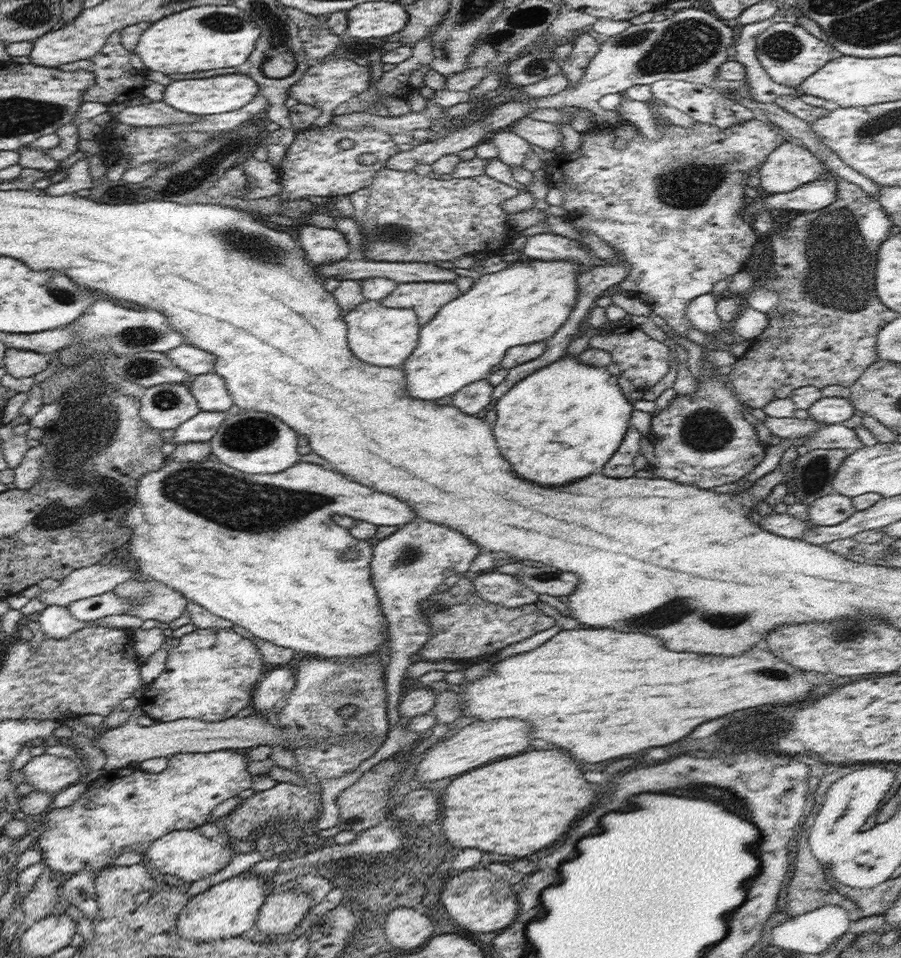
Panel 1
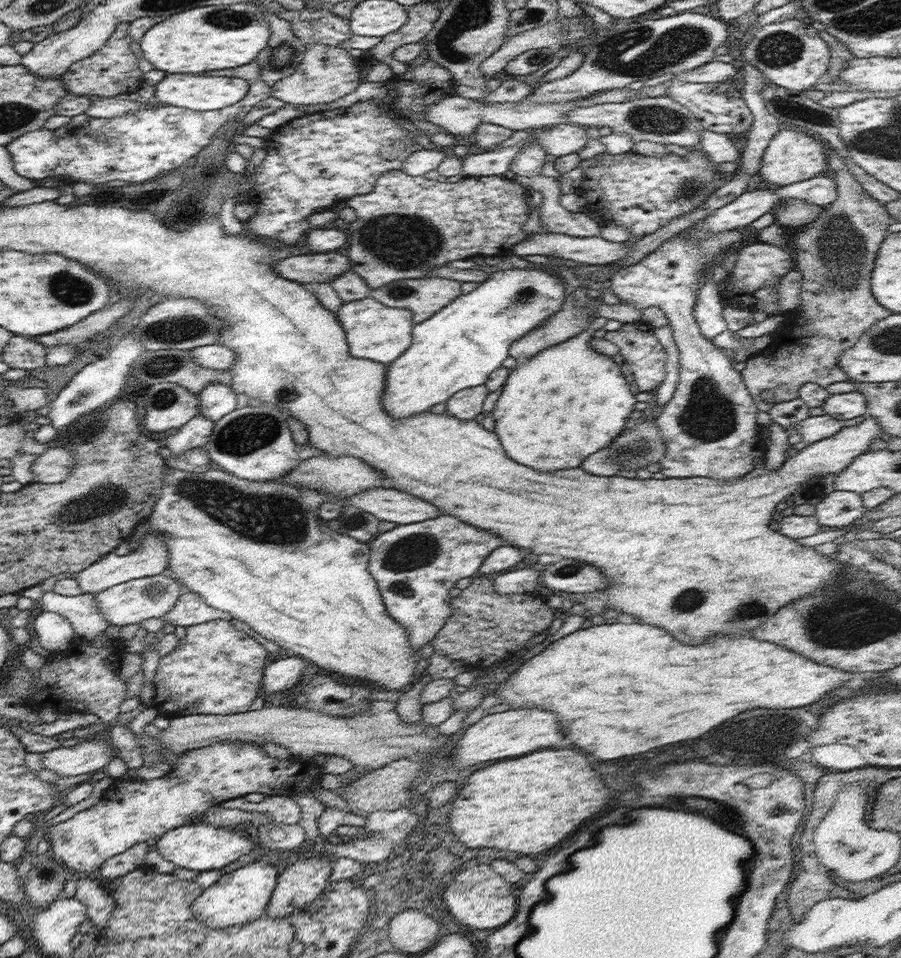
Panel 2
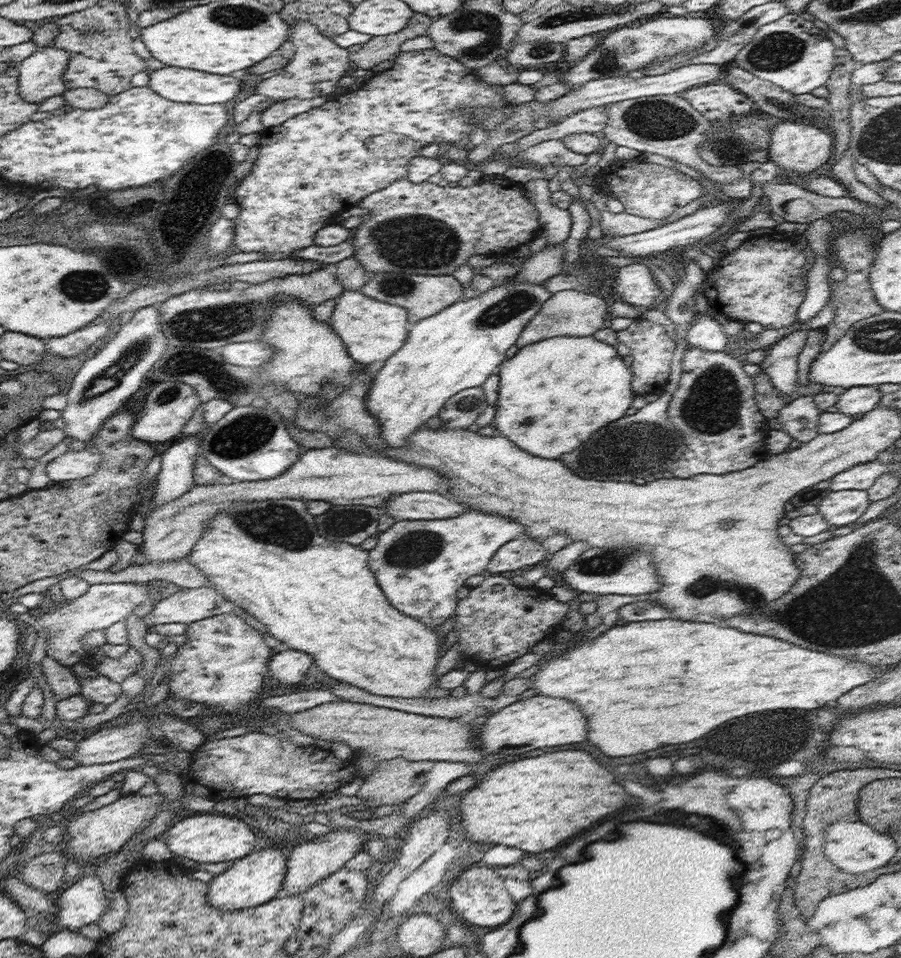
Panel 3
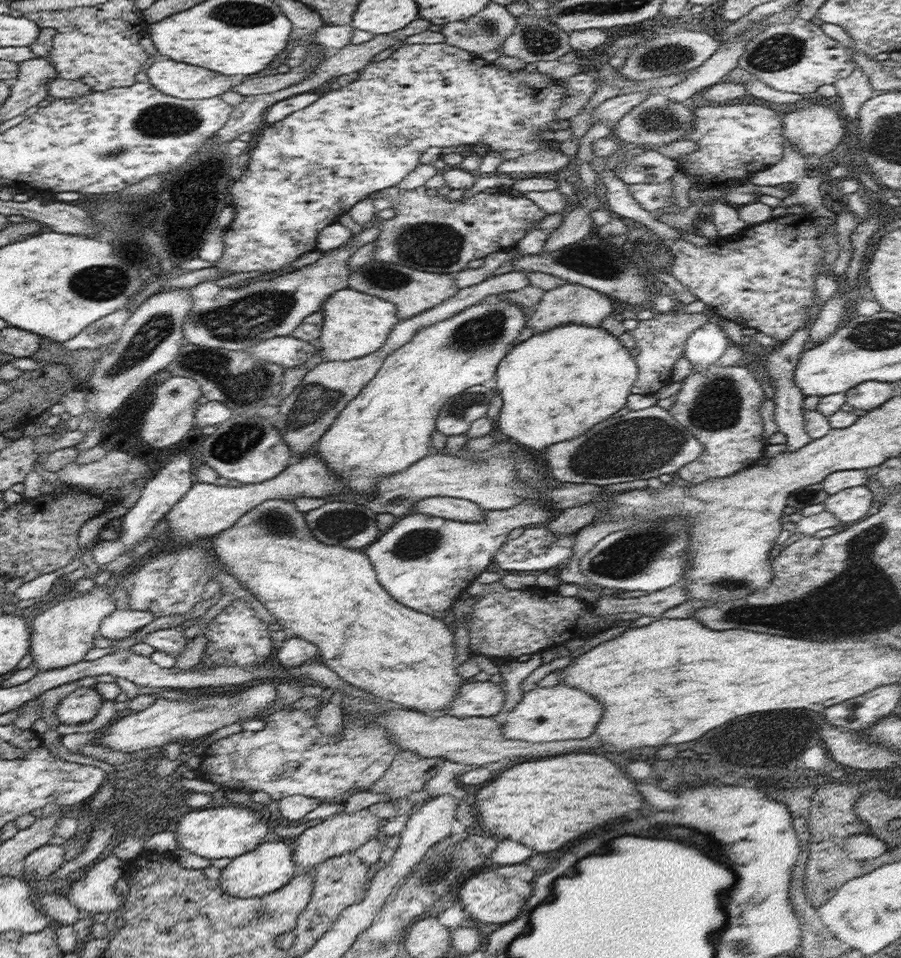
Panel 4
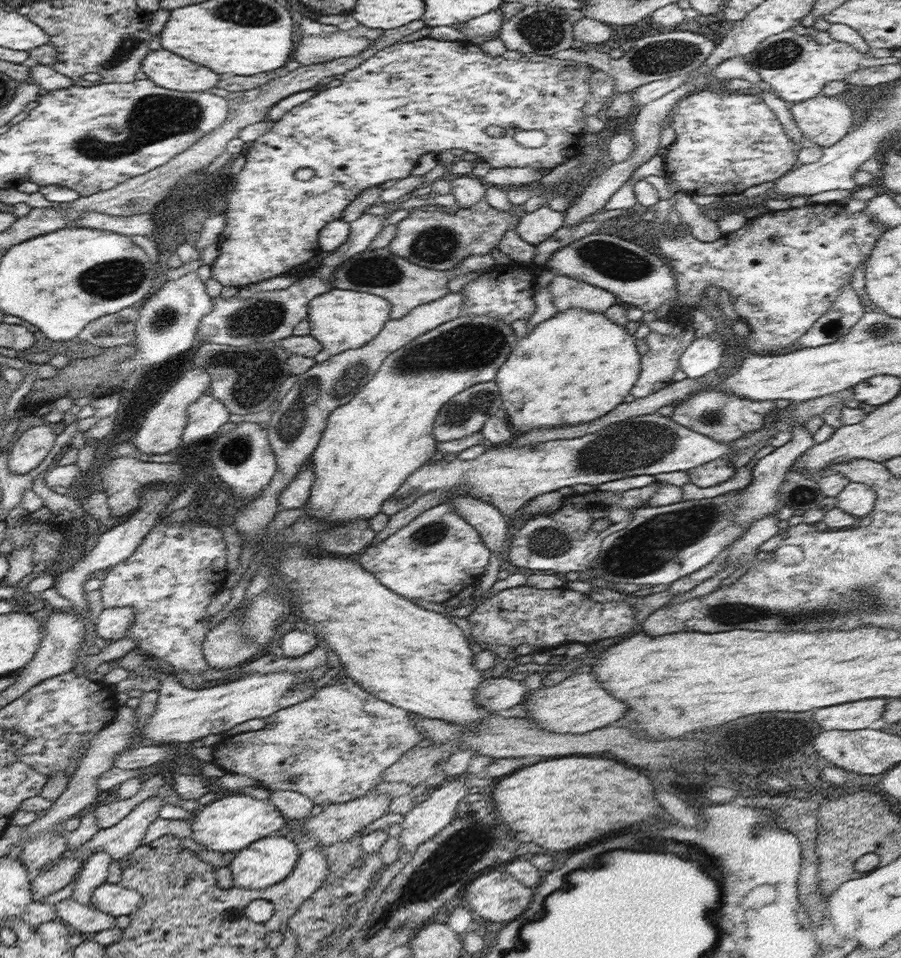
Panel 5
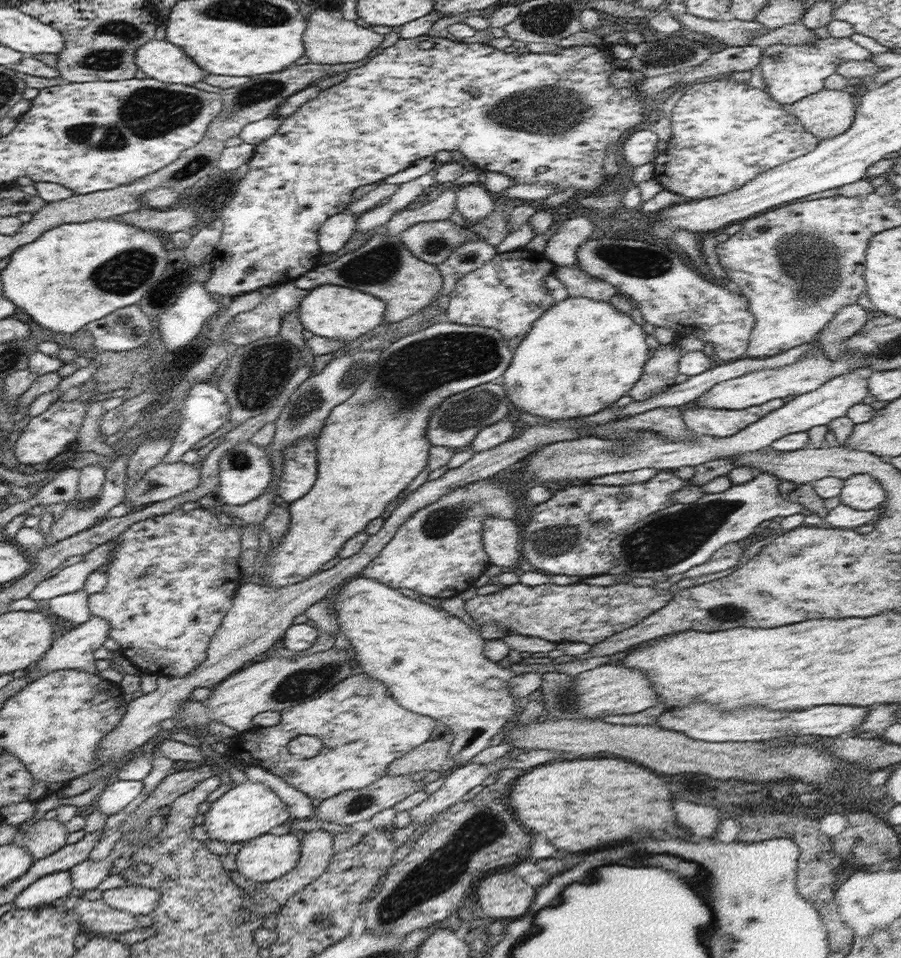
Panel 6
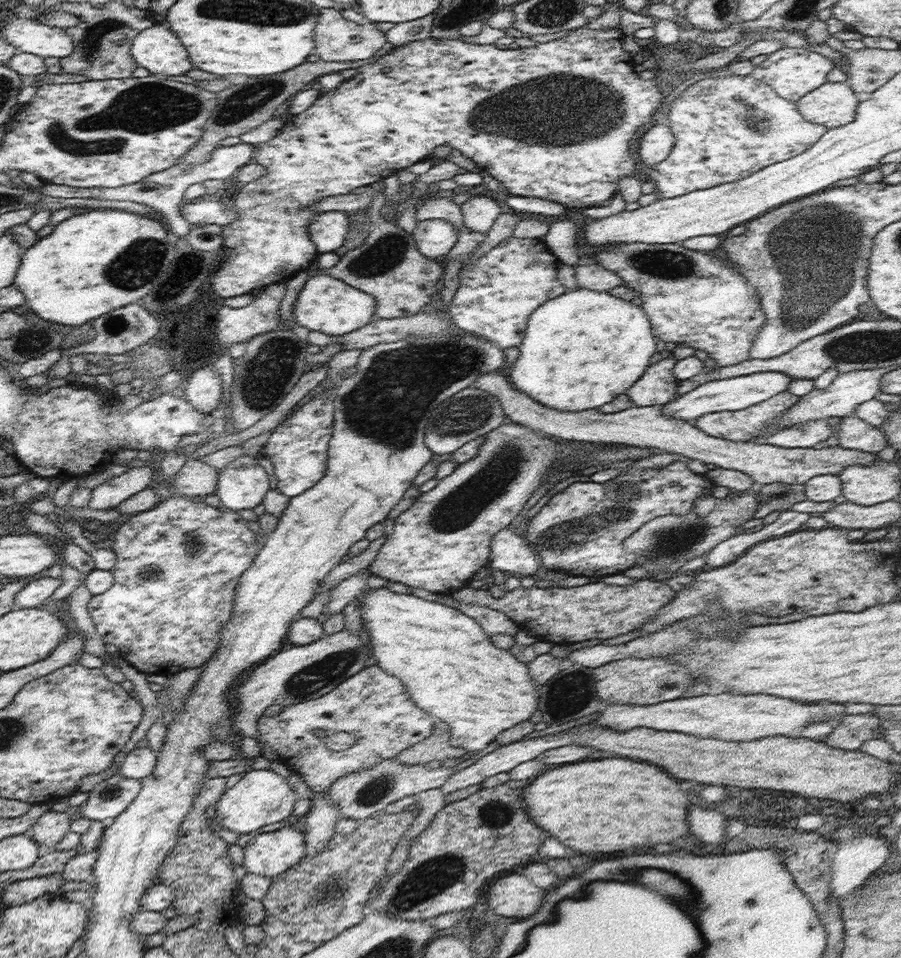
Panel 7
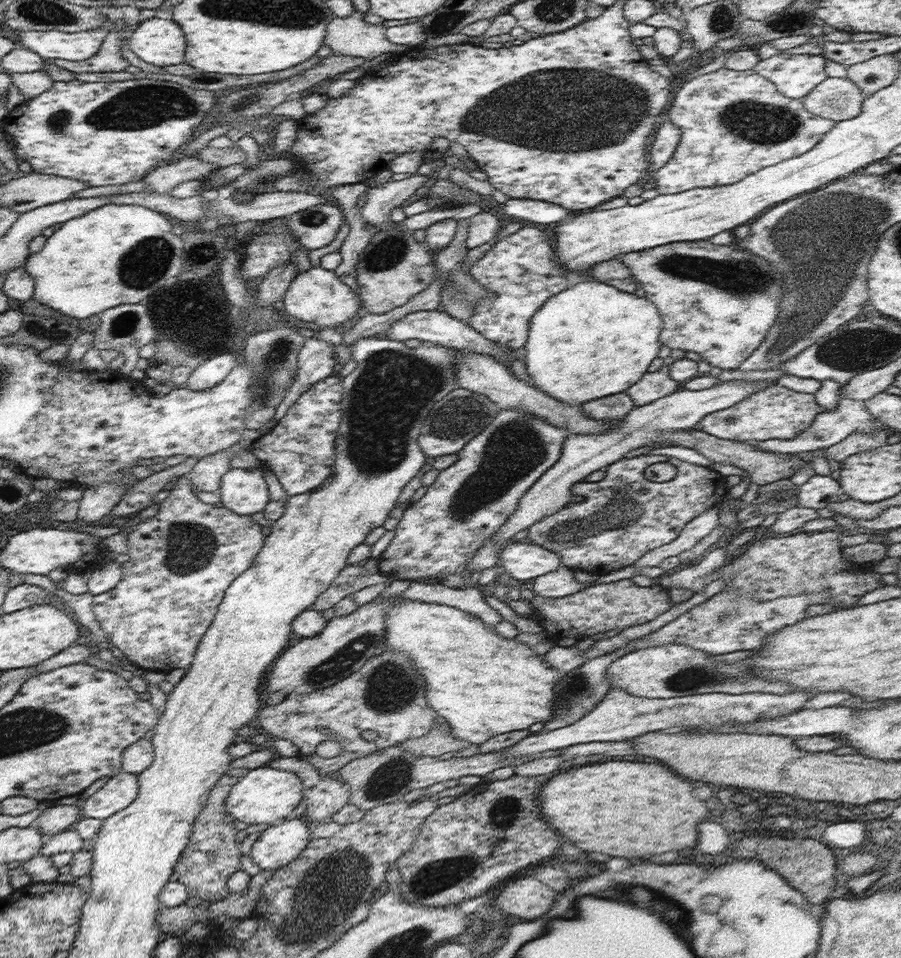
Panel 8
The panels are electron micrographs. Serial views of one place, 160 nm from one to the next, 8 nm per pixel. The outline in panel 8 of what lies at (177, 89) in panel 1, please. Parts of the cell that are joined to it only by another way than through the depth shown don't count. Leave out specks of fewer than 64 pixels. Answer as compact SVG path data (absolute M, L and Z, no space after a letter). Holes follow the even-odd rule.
M142 19L128 37L128 46L138 58L156 67L184 63L187 42L174 19Z

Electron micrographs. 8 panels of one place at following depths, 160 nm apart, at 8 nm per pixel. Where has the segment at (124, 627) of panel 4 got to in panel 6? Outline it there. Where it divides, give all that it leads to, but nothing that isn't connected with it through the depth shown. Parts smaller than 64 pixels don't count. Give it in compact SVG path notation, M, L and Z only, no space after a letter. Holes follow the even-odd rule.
M91 616L84 624L68 626L54 638L50 648L43 654L42 658L26 669L26 675L31 680L44 676L56 669L78 669L92 674L99 674L95 665L94 651L98 650L104 641L109 638L109 622L105 618Z

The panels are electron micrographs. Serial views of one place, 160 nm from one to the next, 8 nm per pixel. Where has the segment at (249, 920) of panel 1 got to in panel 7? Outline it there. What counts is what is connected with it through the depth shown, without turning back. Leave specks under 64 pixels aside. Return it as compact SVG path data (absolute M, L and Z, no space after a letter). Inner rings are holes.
M288 825L256 834L244 847L243 866L248 873L271 878L286 872L305 856L305 833Z

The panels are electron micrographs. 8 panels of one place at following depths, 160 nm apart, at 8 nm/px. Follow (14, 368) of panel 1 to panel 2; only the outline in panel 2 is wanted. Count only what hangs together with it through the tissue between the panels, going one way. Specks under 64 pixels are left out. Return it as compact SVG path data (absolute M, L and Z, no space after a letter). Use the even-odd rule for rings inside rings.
M14 335L4 347L2 360L10 368L22 368L30 371L45 366L47 349L33 338Z

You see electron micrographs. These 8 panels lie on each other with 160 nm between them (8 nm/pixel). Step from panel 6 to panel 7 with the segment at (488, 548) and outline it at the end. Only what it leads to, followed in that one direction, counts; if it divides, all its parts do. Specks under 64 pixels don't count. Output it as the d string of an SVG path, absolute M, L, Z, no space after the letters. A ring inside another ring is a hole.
M503 528L493 536L491 542L488 562L491 569L525 577L534 574L537 568L542 566L541 556L536 554L527 539L516 534L514 529Z

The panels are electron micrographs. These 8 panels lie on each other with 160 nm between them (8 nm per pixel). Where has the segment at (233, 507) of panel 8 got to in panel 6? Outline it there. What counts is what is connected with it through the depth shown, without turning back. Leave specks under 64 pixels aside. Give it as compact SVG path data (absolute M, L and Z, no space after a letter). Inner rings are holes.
M250 440L230 448L220 460L219 488L216 491L225 504L243 505L264 494L273 478L273 465L265 448L252 444Z

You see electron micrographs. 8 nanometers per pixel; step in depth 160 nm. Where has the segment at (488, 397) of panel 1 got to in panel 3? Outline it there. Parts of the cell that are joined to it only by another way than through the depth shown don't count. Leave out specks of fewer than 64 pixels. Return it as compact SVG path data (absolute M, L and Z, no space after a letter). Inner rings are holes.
M482 387L461 390L451 396L438 414L442 428L468 429L486 409L487 400Z

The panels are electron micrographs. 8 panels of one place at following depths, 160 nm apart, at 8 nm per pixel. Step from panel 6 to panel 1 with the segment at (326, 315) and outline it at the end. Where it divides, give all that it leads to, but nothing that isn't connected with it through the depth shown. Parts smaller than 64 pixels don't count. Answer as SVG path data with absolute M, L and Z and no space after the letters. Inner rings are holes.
M365 300L344 315L352 352L374 366L401 368L419 343L421 326L412 309L388 308L381 301Z

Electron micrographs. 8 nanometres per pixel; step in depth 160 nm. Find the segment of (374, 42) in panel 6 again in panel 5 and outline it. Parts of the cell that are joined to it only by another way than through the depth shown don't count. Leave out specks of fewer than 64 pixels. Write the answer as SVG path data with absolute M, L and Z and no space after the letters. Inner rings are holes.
M337 30L328 37L304 36L296 48L294 59L303 66L330 62L335 58L356 56L366 50L374 40L366 39L361 35L354 36L353 32Z

